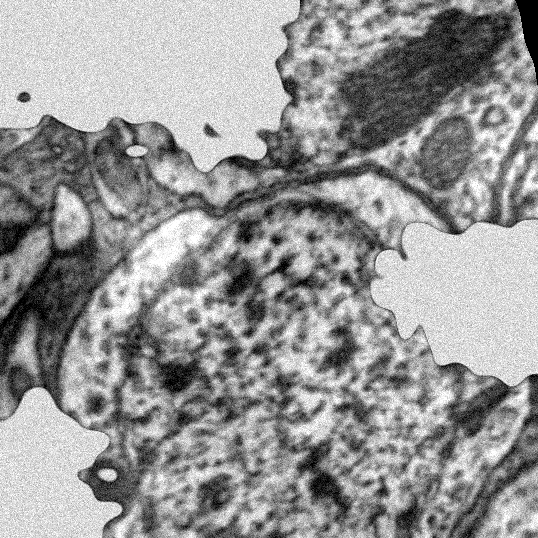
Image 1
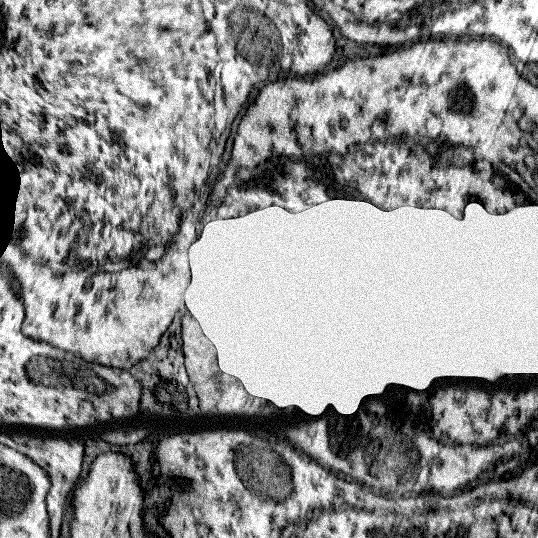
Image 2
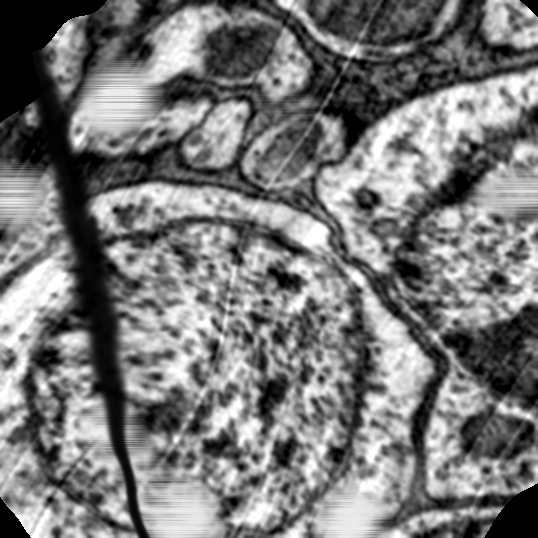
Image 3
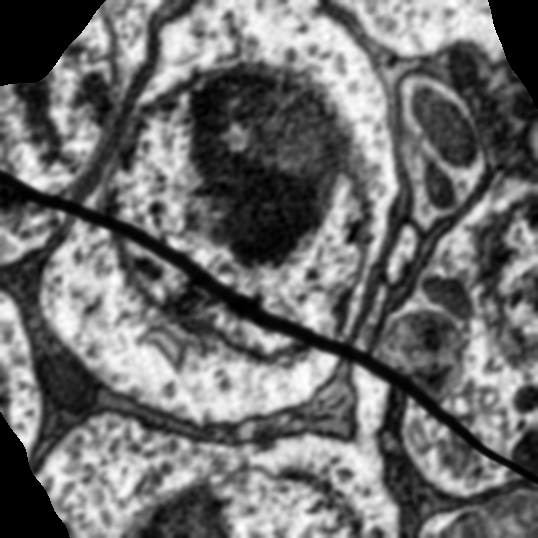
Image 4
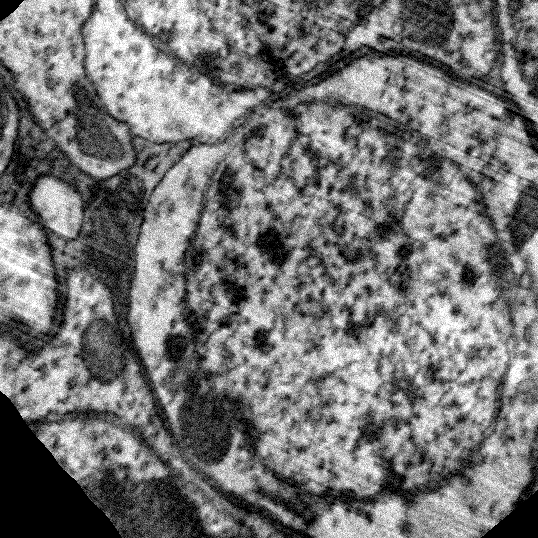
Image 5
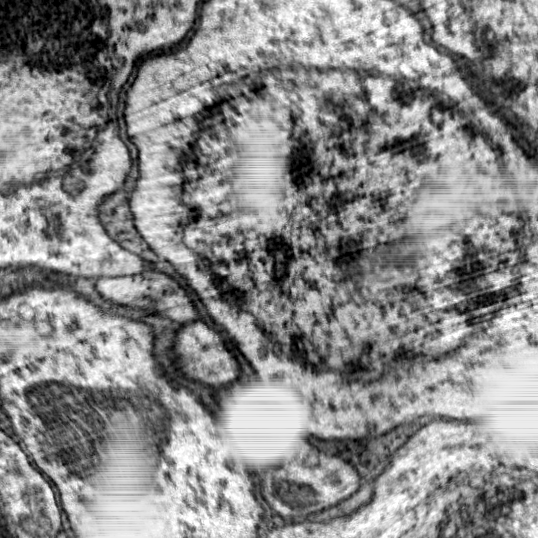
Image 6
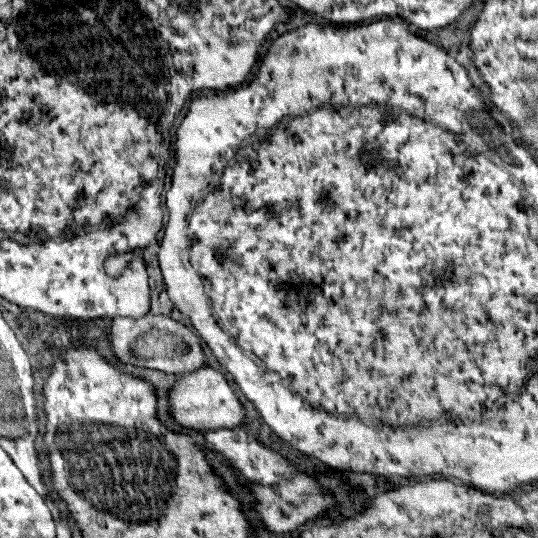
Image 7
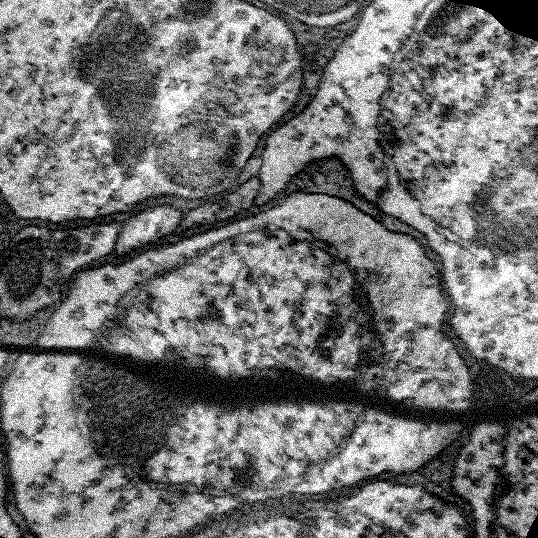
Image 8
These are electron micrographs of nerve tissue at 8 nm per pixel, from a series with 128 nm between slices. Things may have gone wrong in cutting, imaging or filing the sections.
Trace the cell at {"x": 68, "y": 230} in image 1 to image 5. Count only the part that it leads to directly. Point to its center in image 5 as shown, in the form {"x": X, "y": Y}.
{"x": 57, "y": 204}

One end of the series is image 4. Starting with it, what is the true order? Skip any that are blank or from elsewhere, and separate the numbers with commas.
4, 8, 6, 7, 3, 1, 5, 2

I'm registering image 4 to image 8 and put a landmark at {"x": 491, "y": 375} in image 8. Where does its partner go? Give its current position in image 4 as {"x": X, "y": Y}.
{"x": 80, "y": 402}

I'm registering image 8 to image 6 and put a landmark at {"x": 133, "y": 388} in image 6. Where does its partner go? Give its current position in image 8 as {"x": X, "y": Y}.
{"x": 157, "y": 128}

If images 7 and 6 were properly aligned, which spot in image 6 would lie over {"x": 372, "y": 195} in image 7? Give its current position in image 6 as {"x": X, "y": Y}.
{"x": 338, "y": 158}

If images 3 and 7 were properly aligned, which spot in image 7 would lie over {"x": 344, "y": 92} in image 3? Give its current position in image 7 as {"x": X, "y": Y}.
{"x": 59, "y": 358}

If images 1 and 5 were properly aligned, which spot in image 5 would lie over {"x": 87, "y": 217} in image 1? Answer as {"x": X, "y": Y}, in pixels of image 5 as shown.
{"x": 94, "y": 212}

